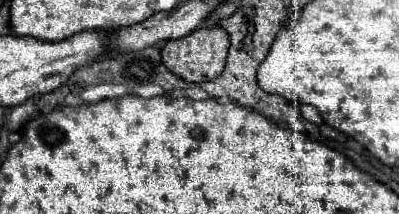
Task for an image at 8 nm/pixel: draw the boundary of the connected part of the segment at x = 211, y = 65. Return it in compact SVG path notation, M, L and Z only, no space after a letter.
M220 25L200 27L182 39L170 39L162 47L162 61L168 69L172 69L182 79L188 79L192 83L208 81L208 79L218 77L224 71L228 45L230 45L230 37L224 27L220 27Z

